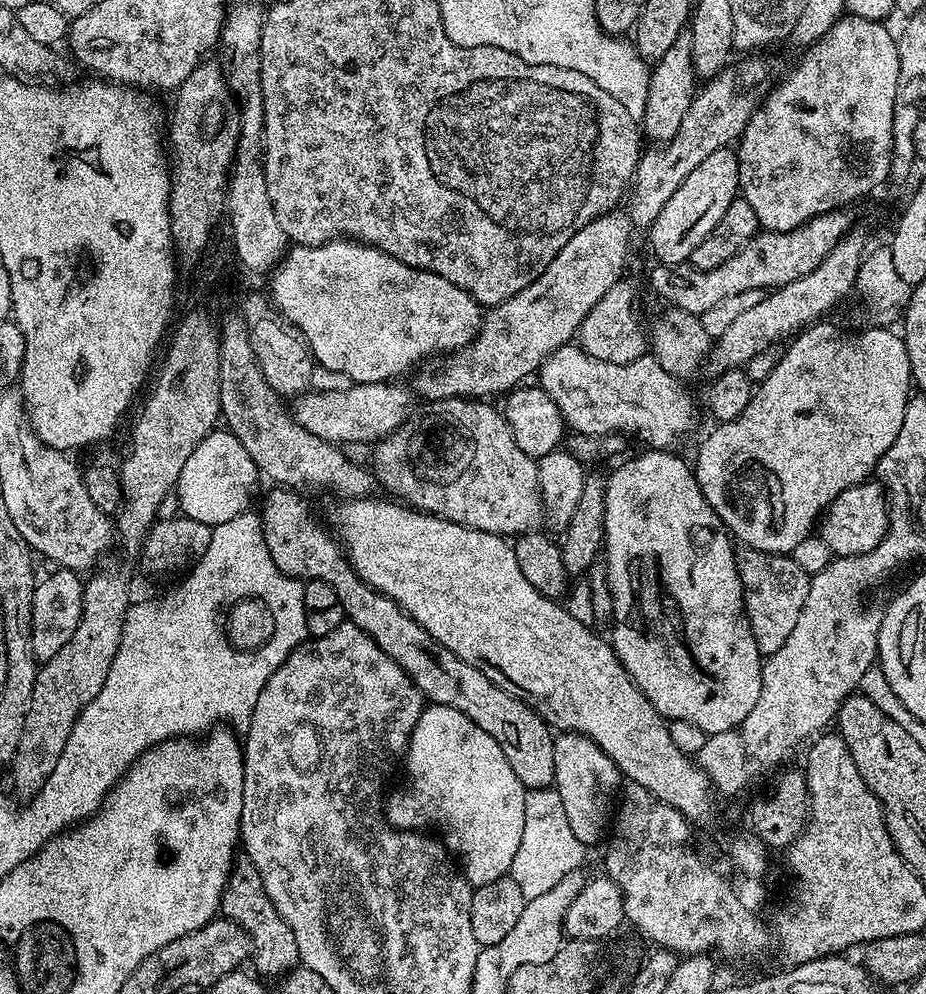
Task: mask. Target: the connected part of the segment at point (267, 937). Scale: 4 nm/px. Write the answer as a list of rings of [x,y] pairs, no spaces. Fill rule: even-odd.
[[[247,858],[235,861],[220,899],[220,912],[223,919],[232,920],[249,936],[252,942],[250,960],[251,963],[256,963],[257,970],[255,969],[255,971],[261,977],[276,976],[275,978],[280,978],[300,964],[298,942],[294,942],[294,930],[290,930],[290,926],[286,926],[286,922],[278,914],[274,902],[270,902],[270,898],[266,894],[266,886],[262,886],[262,874]]]

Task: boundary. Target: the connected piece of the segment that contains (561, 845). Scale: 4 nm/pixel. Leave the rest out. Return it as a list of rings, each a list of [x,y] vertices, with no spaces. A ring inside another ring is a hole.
[[[555,787],[533,788],[525,795],[524,801],[526,822],[522,822],[522,843],[518,846],[518,854],[514,854],[510,875],[514,882],[518,882],[518,890],[522,890],[524,897],[531,898],[563,884],[569,874],[581,867],[586,847],[574,838]]]

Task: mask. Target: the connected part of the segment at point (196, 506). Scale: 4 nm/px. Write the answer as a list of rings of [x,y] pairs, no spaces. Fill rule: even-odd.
[[[214,430],[202,442],[198,442],[194,454],[186,458],[186,466],[182,466],[182,474],[174,489],[174,500],[180,503],[179,511],[192,521],[215,526],[230,522],[230,518],[238,518],[253,507],[256,480],[258,473],[250,454],[246,454],[246,446],[238,442],[233,432]]]

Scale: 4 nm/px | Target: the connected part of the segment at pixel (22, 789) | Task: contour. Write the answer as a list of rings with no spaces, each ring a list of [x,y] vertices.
[[[93,571],[88,576],[89,580],[83,581],[82,618],[78,622],[78,630],[74,630],[70,642],[66,642],[66,646],[62,646],[62,650],[58,650],[54,658],[39,665],[37,681],[34,682],[34,698],[31,699],[30,712],[26,715],[25,729],[22,730],[21,742],[10,763],[12,788],[24,802],[39,794],[54,766],[58,766],[58,758],[62,758],[62,750],[66,742],[72,739],[72,729],[77,727],[81,712],[91,700],[96,699],[98,690],[102,690],[102,682],[106,682],[106,674],[110,674],[114,654],[120,645],[124,615],[130,605],[128,580],[120,572],[98,571]]]

